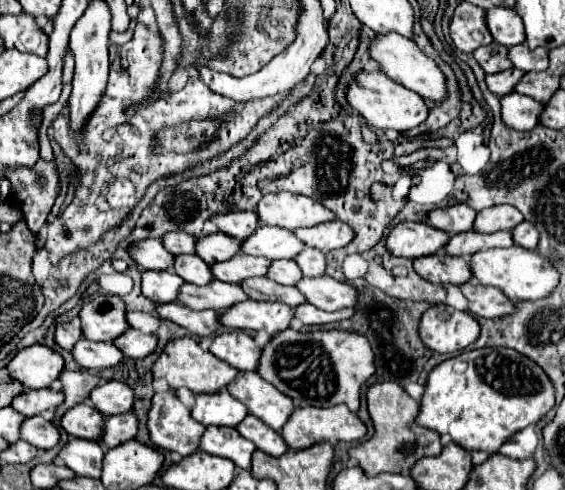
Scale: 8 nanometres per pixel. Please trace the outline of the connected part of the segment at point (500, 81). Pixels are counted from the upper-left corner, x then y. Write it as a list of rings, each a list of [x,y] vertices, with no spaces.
[[[508,68],[506,72],[498,72],[494,76],[486,74],[486,84],[488,84],[488,90],[500,98],[500,96],[510,94],[522,76],[524,76],[522,70]]]

